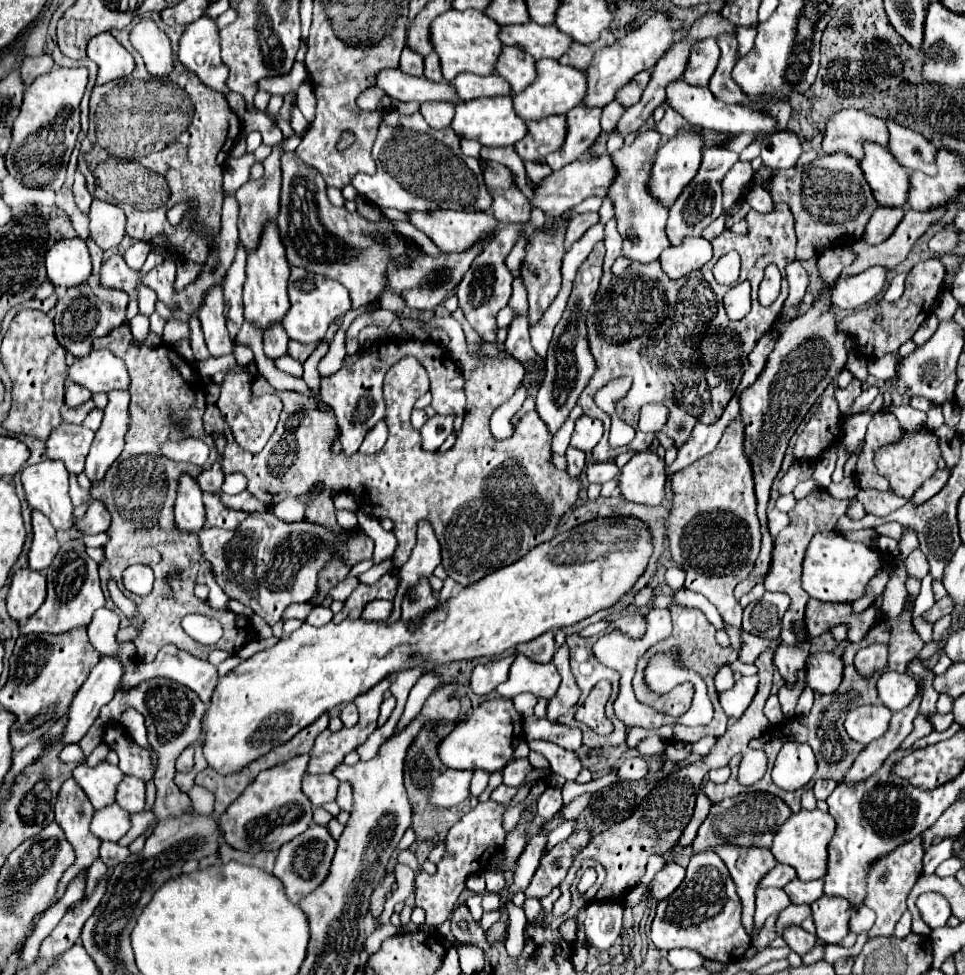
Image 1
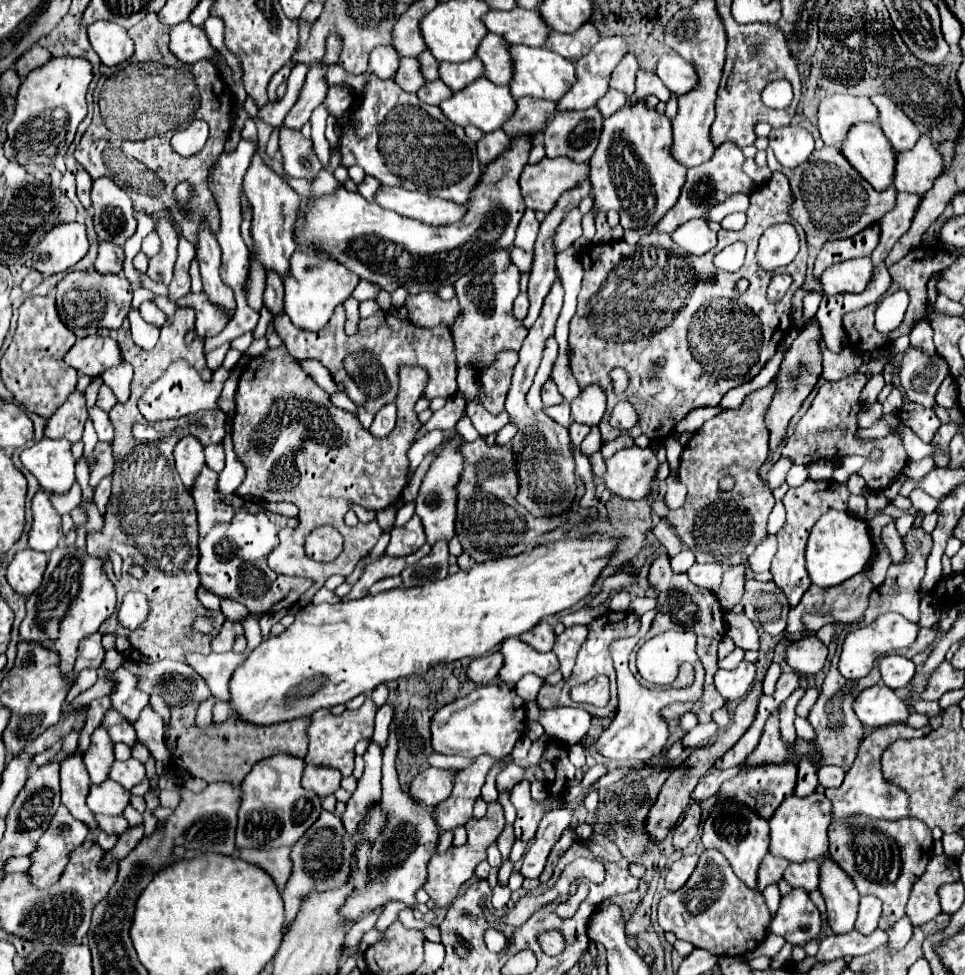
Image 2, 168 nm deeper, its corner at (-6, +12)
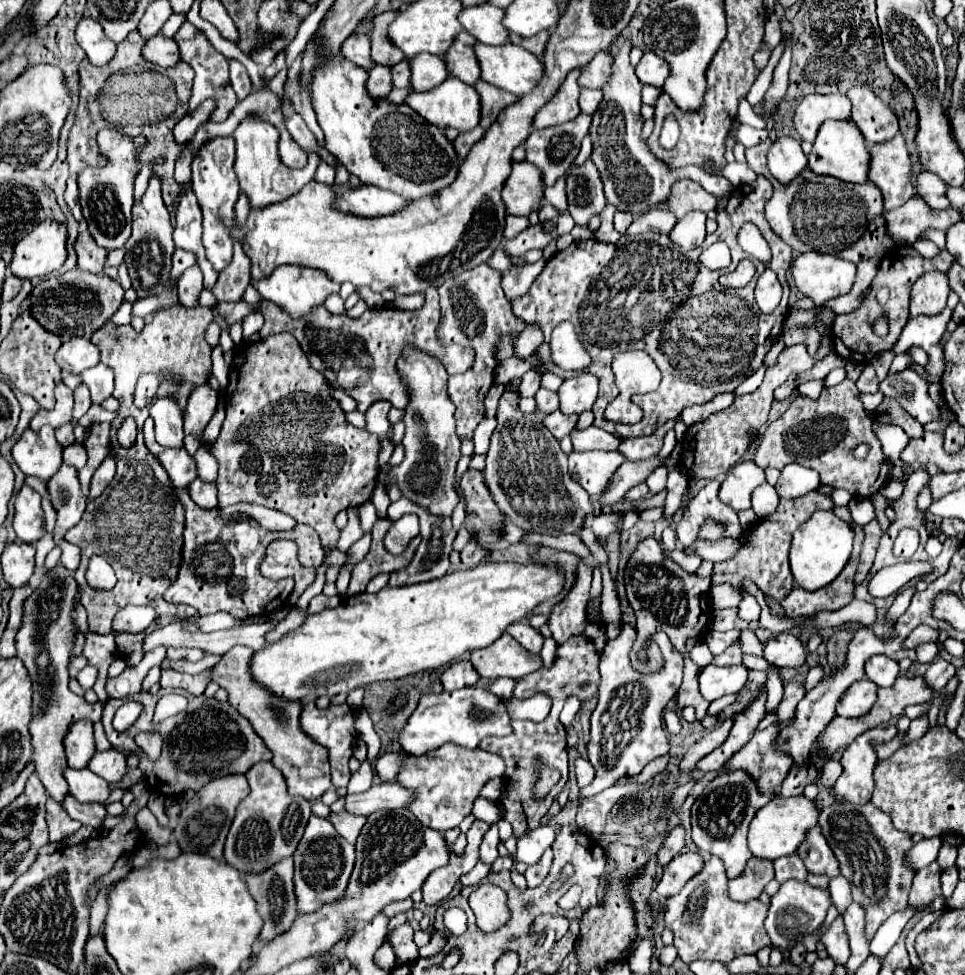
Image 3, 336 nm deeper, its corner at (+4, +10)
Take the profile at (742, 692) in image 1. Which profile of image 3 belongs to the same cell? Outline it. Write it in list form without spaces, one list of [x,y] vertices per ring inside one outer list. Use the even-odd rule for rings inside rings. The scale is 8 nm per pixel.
[[[708,665],[700,671],[700,693],[704,699],[714,701],[724,695],[738,693],[748,679],[748,669],[744,665],[734,667],[718,667]]]

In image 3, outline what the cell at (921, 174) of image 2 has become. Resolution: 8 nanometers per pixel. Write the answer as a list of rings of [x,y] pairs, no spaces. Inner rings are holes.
[[[902,133],[894,139],[874,145],[870,149],[870,181],[878,185],[884,195],[884,209],[894,209],[904,205],[910,197],[914,197],[914,175],[912,161],[906,149],[906,141]]]

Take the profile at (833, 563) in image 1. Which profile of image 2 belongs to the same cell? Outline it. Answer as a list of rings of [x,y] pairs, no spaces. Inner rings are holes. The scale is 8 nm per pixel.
[[[832,509],[824,513],[810,531],[806,545],[806,569],[812,583],[818,587],[834,587],[854,577],[856,573],[866,569],[870,557],[872,557],[872,539],[868,533],[868,525],[846,511]]]

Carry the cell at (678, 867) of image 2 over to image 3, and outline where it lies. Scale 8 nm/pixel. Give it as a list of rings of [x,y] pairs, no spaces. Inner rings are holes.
[[[682,853],[682,855],[674,857],[664,867],[664,875],[656,887],[658,895],[662,899],[666,899],[666,897],[672,897],[674,893],[678,893],[684,887],[684,883],[702,869],[702,865],[704,865],[704,861],[698,853]]]

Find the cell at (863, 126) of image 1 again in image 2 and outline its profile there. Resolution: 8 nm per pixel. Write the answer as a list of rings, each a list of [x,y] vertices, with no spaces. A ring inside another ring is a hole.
[[[830,95],[818,105],[818,131],[826,145],[840,147],[844,143],[844,131],[852,123],[872,121],[876,123],[878,111],[868,97]]]

